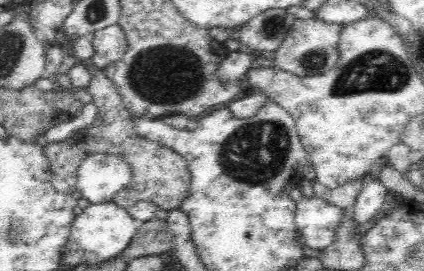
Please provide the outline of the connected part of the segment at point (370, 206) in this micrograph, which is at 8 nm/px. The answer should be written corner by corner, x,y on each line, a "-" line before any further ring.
365,179
355,205
355,219
364,224
383,206
388,190
379,179

